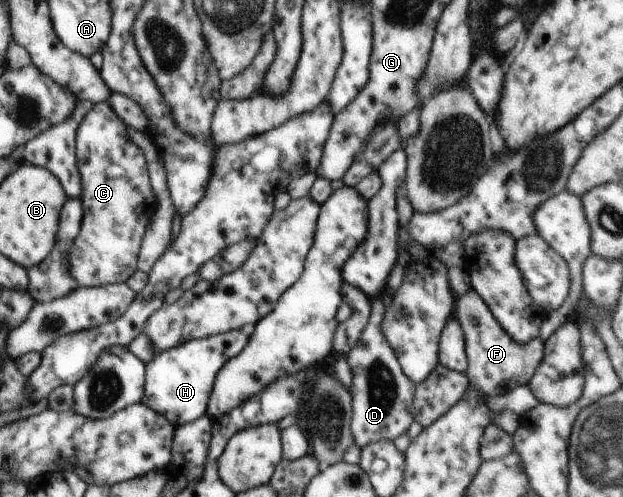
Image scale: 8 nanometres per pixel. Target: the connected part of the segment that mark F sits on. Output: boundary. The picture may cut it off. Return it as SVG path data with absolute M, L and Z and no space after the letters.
M473 289L467 294L457 297L453 317L459 320L465 338L465 352L467 354L468 382L479 388L485 396L501 396L517 386L527 385L544 355L544 344L541 336L533 338L527 344L515 342L495 320L491 310L478 292Z

